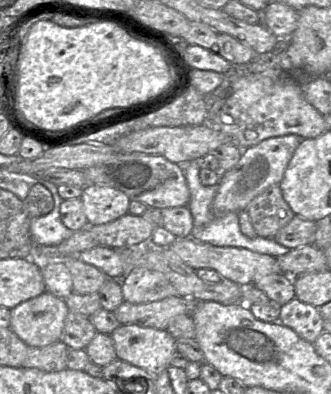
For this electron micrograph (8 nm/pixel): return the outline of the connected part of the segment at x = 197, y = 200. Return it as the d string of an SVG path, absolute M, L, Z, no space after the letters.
M193 160L187 164L183 164L183 170L186 182L190 191L190 201L188 208L193 216L194 225L191 232L191 237L214 246L229 246L245 248L250 251L267 254L275 257L287 254L290 249L271 238L263 238L256 236L255 238L246 237L240 230L239 216L237 212L228 212L225 214L217 214L212 203L217 192L217 185L204 186L199 179L200 160Z

